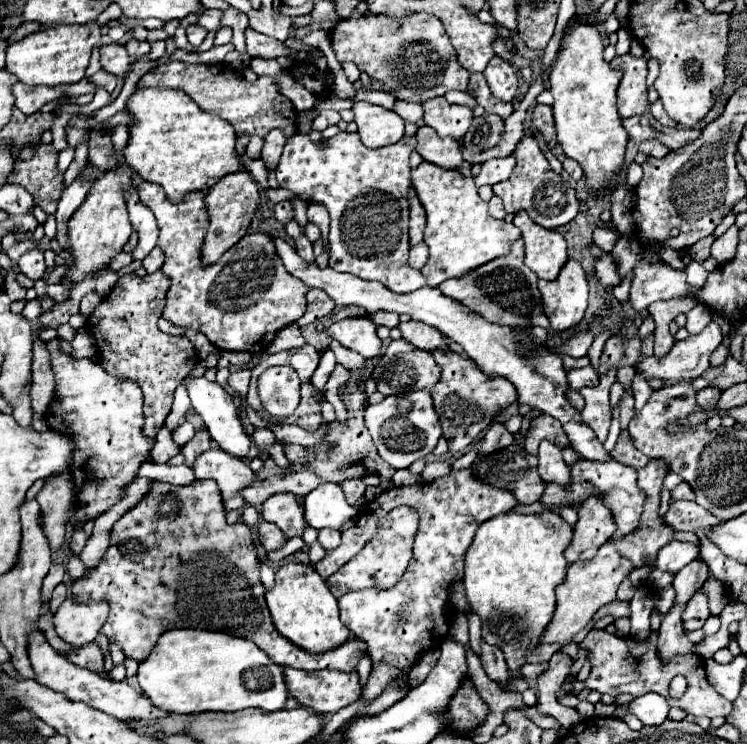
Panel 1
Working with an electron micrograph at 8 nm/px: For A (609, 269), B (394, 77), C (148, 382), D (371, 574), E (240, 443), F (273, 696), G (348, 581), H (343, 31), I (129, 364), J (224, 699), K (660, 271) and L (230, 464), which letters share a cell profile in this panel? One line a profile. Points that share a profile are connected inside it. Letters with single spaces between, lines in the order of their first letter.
A
B H
C I
D G
E
F J
K
L

